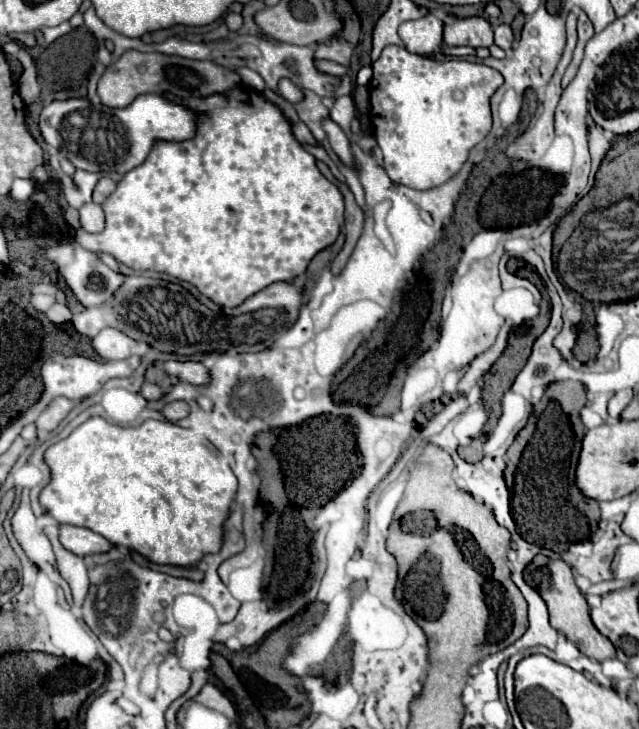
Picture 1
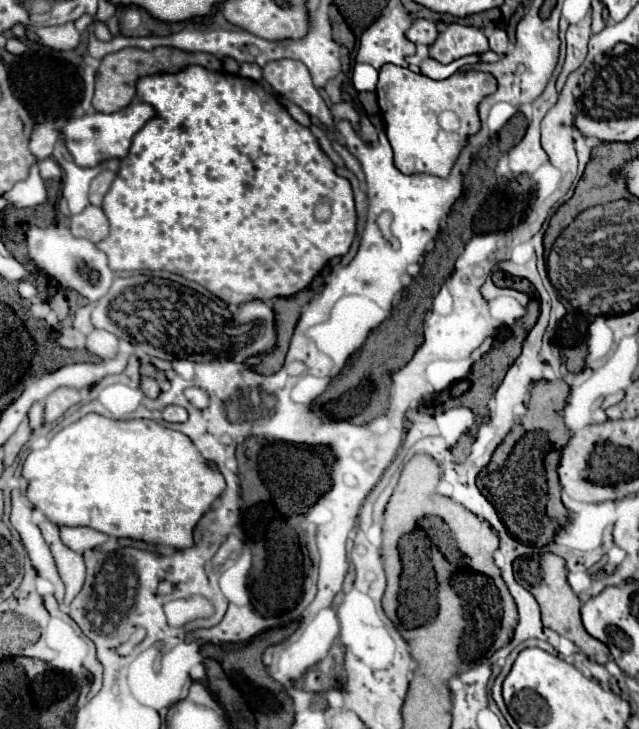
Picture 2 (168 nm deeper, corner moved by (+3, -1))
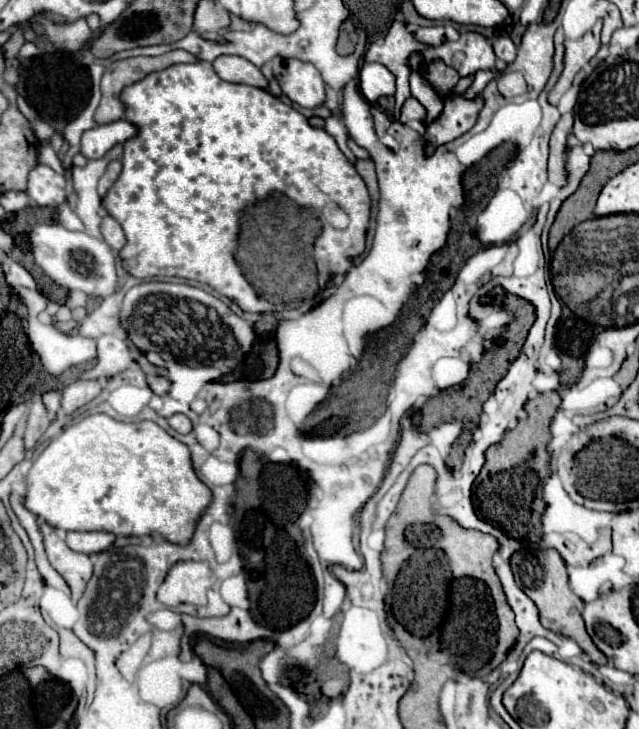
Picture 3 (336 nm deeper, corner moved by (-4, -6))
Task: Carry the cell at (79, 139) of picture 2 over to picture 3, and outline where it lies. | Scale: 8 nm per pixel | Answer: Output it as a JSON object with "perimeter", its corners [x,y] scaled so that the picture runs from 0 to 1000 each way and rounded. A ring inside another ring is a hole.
{"perimeter":[[[178,166],[166,171],[150,171],[138,182],[128,185],[128,204],[125,210],[135,218],[163,215],[182,196],[194,196],[210,188],[216,177],[197,166]]]}

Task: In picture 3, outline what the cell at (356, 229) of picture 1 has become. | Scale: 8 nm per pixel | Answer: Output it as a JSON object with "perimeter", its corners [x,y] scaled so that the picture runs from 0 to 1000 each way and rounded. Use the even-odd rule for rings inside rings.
{"perimeter":[[[560,218],[557,221],[557,235],[563,243],[573,248],[579,270],[582,270],[582,300],[592,287],[592,248],[588,248],[588,235],[585,235],[585,221],[582,218]]]}

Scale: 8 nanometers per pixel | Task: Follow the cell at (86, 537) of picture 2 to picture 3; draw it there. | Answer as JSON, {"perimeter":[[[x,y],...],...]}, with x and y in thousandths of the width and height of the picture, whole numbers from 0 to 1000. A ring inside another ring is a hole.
{"perimeter":[[[144,728],[144,731],[106,731],[103,748],[122,759],[153,759],[169,753],[178,745],[178,734],[166,728]]]}

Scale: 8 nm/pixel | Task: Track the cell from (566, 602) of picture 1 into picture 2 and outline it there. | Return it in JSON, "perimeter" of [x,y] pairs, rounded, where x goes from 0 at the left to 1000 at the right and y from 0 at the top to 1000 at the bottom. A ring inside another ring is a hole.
{"perimeter":[[[831,760],[831,763],[809,765],[806,774],[803,774],[803,779],[806,779],[809,798],[822,809],[828,809],[837,818],[837,823],[844,826],[844,831],[847,831],[847,850],[850,850],[850,856],[856,861],[862,861],[872,870],[890,875],[925,905],[931,905],[937,911],[947,911],[947,908],[956,905],[953,889],[941,878],[922,872],[922,867],[915,867],[915,861],[909,856],[909,842],[906,842],[909,826],[906,826],[906,820],[900,818],[900,812],[894,809],[894,804],[887,798],[887,776],[884,776],[884,768],[878,768],[869,760]]]}

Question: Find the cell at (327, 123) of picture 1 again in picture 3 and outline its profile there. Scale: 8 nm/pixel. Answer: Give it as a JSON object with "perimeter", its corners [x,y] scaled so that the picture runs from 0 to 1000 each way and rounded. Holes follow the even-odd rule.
{"perimeter":[[[429,78],[423,89],[454,139],[466,141],[469,147],[498,147],[507,141],[507,111],[501,97],[488,86]]]}

